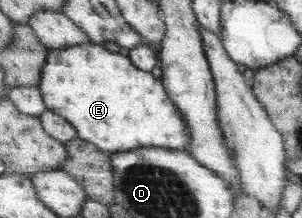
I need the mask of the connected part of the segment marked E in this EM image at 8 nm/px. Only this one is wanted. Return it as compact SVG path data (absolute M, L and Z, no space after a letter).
M87 43L49 50L39 87L47 108L66 118L77 129L79 138L93 143L105 153L126 153L147 147L183 151L190 145L189 126L170 99L162 79L137 68L128 55L110 52L103 45Z

